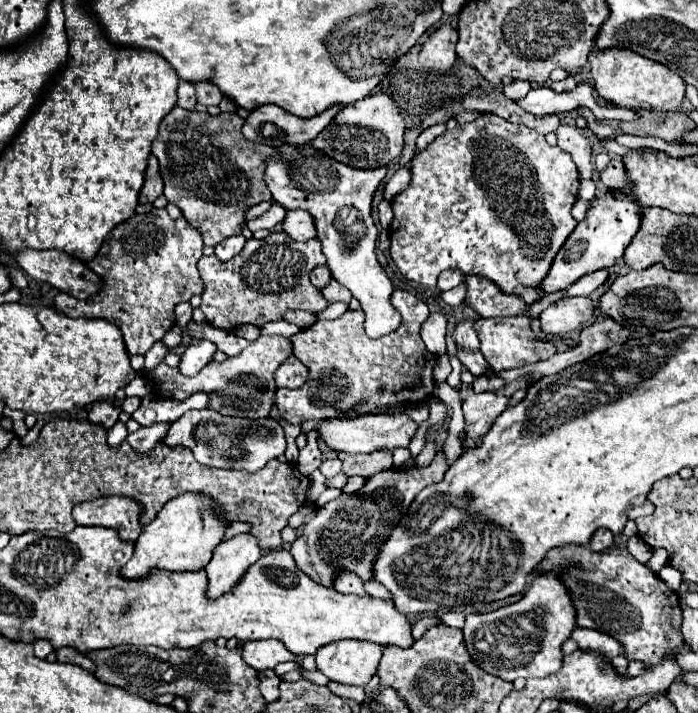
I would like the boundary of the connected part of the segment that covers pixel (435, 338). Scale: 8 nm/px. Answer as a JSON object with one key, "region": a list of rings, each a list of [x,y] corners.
{"region":[[[431,313],[421,327],[421,339],[427,351],[437,357],[445,355],[445,325],[447,319],[441,313]]]}

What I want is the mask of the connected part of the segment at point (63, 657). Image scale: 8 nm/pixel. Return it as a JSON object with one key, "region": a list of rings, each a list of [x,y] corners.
{"region":[[[61,647],[61,649],[55,651],[55,655],[57,655],[57,661],[59,661],[59,663],[75,663],[75,665],[87,669],[87,671],[95,671],[93,661],[91,661],[89,657],[85,657],[85,655],[81,655],[81,653],[79,653],[77,649],[73,649],[73,647]]]}

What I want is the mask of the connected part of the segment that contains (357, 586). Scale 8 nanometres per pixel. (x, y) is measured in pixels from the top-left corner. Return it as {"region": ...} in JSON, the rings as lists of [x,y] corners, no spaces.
{"region":[[[341,573],[341,575],[337,575],[335,583],[337,583],[335,589],[341,591],[341,593],[367,595],[367,591],[365,591],[365,587],[363,587],[363,581],[361,581],[357,575],[353,575],[353,573]]]}

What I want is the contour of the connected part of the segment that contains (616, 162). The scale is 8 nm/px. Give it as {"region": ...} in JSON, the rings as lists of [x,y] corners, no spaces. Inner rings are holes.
{"region":[[[615,155],[609,165],[601,171],[599,179],[609,187],[609,189],[619,189],[619,187],[627,187],[629,181],[627,181],[627,175],[625,175],[625,167],[623,167],[623,161],[619,155]]]}

